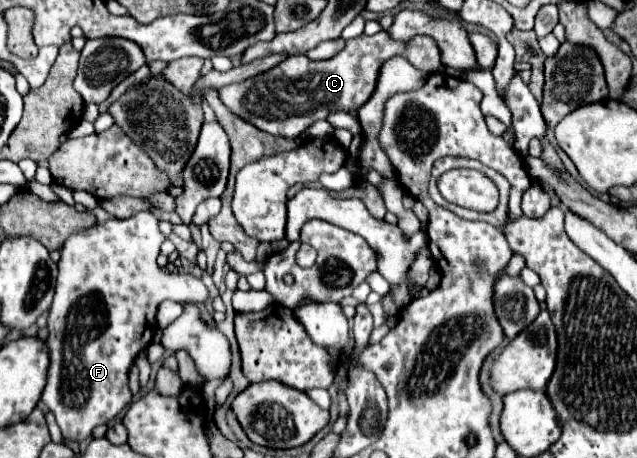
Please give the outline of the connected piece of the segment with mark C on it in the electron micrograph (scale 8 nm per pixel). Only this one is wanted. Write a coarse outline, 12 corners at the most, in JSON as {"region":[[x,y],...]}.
{"region":[[382,30],[314,62],[290,56],[220,88],[234,114],[298,138],[364,106],[382,64],[442,66],[432,38]]}

